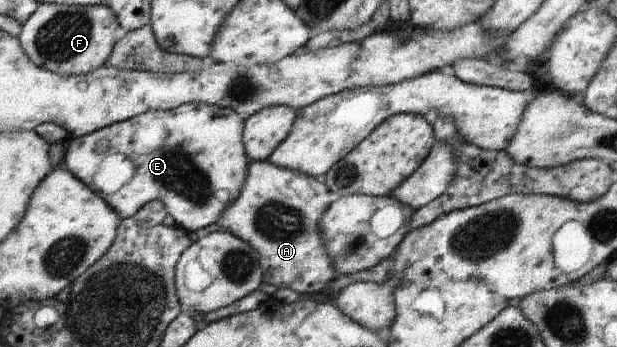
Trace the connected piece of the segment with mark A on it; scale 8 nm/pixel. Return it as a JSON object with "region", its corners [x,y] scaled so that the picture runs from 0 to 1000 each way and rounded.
{"region":[[[405,464],[400,513],[389,562],[355,620],[352,640],[376,677],[404,700],[420,729],[426,807],[451,833],[468,830],[485,841],[489,859],[524,850],[535,816],[546,798],[522,706],[515,646],[533,591],[549,573],[549,562],[530,548],[522,513],[459,484],[431,464]]]}

